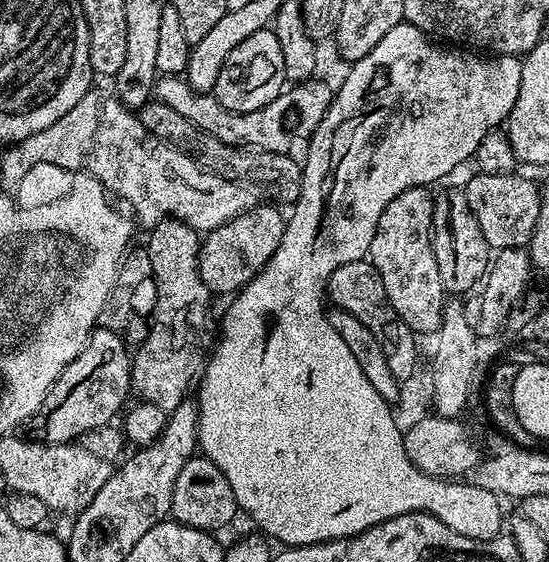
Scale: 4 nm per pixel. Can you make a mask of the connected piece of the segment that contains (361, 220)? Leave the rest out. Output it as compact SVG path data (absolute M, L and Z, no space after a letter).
M401 22L398 26L394 26L394 30L390 30L390 34L386 34L386 38L382 38L382 42L378 42L378 46L374 46L374 50L370 50L370 54L366 54L366 58L355 61L351 65L352 68L348 72L348 77L340 84L340 89L335 89L332 104L326 110L326 114L322 118L322 122L318 122L318 126L314 130L311 140L307 141L306 149L308 148L308 157L303 157L302 160L302 175L300 178L300 197L294 201L296 208L287 217L284 233L282 234L282 242L278 242L278 250L274 250L274 254L270 258L270 262L266 262L266 266L258 275L256 275L246 287L240 289L231 297L232 305L224 312L224 321L219 321L218 324L218 339L215 341L214 347L211 349L210 355L202 369L202 375L198 380L198 388L200 384L200 396L198 395L198 403L200 405L200 415L196 422L196 439L198 441L199 451L206 458L210 458L210 462L214 462L214 466L218 466L218 470L222 470L222 474L226 474L226 482L230 482L230 490L234 490L234 498L236 499L236 507L241 513L244 512L257 524L259 531L265 537L273 538L272 536L304 536L300 538L307 538L312 542L319 542L322 540L346 540L349 536L357 536L360 532L366 531L368 528L378 526L382 522L386 522L390 518L398 518L402 514L410 514L411 512L428 512L434 518L438 518L442 522L446 522L446 526L450 526L450 530L454 530L458 534L462 534L466 538L474 538L475 540L492 540L495 536L501 535L502 528L500 528L500 504L502 504L501 497L490 490L482 490L482 486L473 484L471 482L457 482L452 478L441 478L439 476L427 476L424 472L419 472L408 458L406 458L406 448L404 446L404 437L402 435L401 425L396 425L396 420L392 417L389 401L382 398L382 394L378 394L378 390L374 390L374 386L370 386L370 381L366 379L366 374L362 374L361 368L358 367L358 362L354 358L354 354L346 346L346 342L342 342L342 337L334 330L334 326L330 326L328 317L326 315L326 300L325 296L328 290L328 280L334 274L334 270L338 270L338 266L346 266L346 262L354 262L355 260L362 260L368 256L370 246L374 242L374 230L378 230L378 218L382 218L382 210L386 210L386 206L390 206L390 202L394 202L394 198L398 198L398 194L402 194L402 190L410 190L411 188L422 188L425 186L433 186L440 179L448 178L454 166L458 162L463 162L466 159L475 157L479 144L482 142L486 134L492 129L499 129L501 125L507 121L510 110L514 110L514 102L518 98L518 86L522 86L522 63L515 56L498 56L495 54L477 54L472 50L457 50L452 46L441 46L439 43L433 42L422 31L418 30L418 26Z

